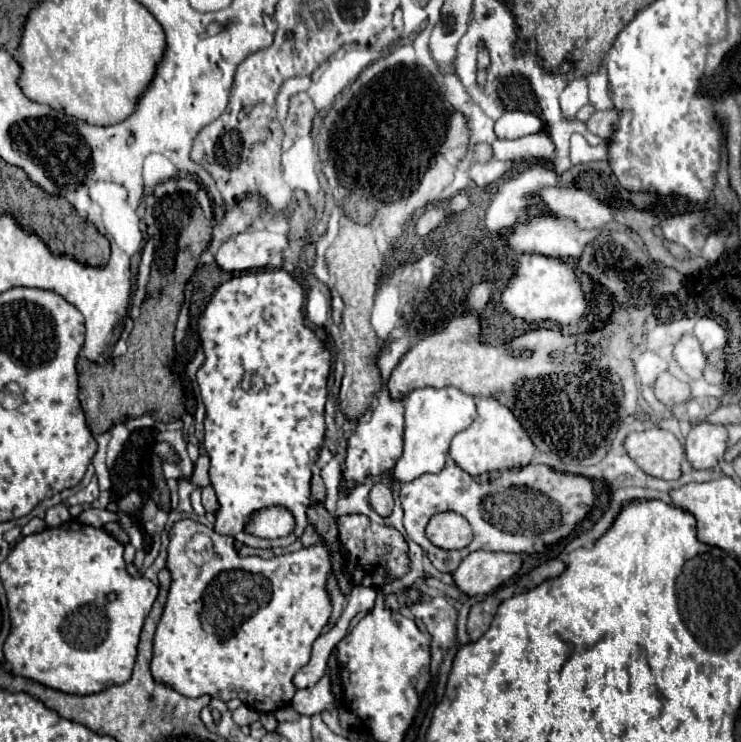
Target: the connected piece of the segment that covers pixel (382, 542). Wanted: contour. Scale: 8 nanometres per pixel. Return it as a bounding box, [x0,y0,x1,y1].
[336,515,410,588]

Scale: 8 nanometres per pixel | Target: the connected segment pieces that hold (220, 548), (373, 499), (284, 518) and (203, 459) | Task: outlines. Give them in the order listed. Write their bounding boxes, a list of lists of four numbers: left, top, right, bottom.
[[152,519,332,713],[370,483,394,517],[244,505,294,537],[192,455,210,487]]

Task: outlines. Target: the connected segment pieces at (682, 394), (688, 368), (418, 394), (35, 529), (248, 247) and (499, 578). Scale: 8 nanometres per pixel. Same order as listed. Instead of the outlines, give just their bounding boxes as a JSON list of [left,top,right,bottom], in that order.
[[654,373,690,407],[674,333,706,379],[392,387,476,481],[22,517,46,535],[216,229,288,271],[454,551,522,595]]

